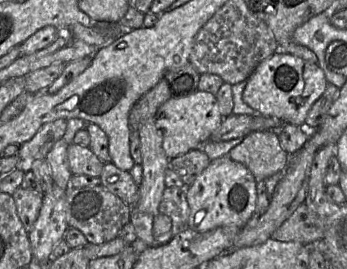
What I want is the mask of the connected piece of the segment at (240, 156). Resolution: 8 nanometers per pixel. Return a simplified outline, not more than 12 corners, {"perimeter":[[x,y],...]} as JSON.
{"perimeter":[[276,131],[250,132],[229,157],[256,181],[283,173],[290,158]]}

